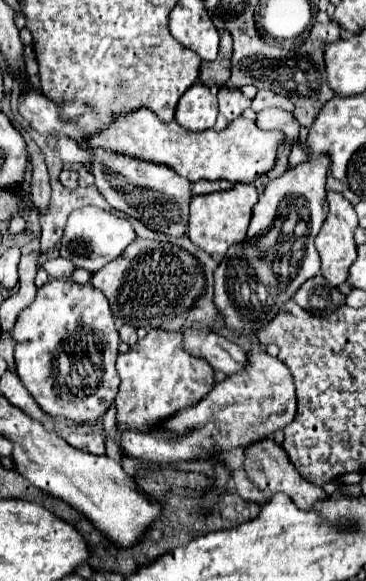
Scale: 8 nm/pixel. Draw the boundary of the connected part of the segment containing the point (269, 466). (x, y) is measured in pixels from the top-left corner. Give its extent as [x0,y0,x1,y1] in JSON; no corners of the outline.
[245,441,327,511]

